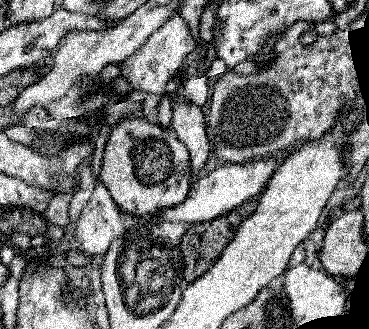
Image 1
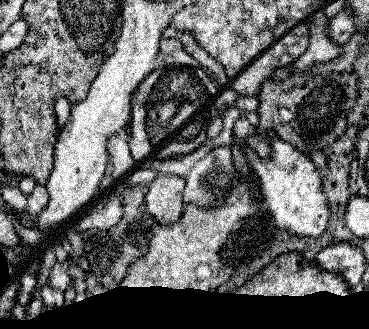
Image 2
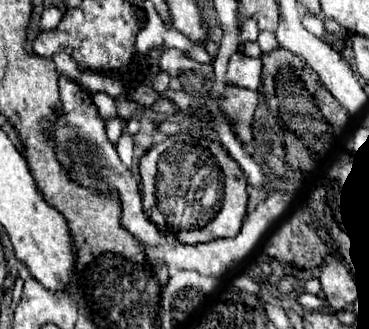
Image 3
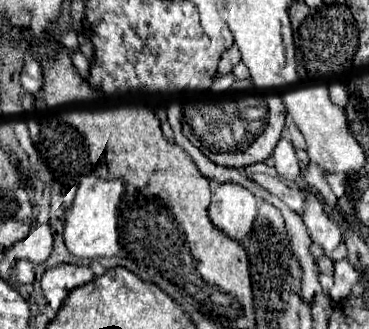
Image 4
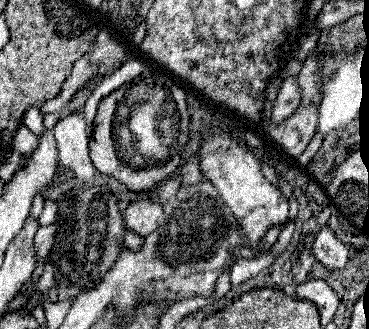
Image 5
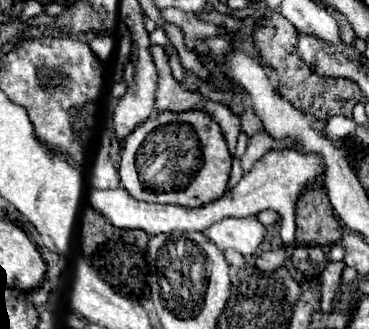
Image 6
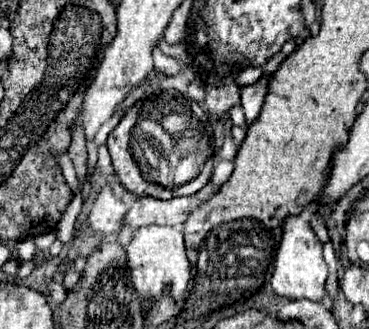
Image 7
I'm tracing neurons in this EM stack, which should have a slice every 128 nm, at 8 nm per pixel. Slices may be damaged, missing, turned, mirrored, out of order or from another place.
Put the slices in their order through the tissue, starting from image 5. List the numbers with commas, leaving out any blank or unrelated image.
5, 2, 4, 7, 3, 6, 1

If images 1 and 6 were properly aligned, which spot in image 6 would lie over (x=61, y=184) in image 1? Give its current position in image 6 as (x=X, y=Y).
(x=267, y=192)

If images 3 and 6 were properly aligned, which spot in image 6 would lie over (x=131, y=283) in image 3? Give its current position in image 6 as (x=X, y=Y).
(x=119, y=246)

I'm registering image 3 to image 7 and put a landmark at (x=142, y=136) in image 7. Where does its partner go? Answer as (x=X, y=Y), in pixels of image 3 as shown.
(x=218, y=173)

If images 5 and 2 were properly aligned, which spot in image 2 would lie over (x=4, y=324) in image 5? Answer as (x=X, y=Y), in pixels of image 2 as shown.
(x=36, y=291)

